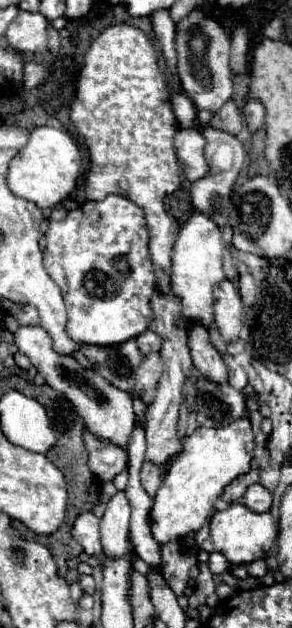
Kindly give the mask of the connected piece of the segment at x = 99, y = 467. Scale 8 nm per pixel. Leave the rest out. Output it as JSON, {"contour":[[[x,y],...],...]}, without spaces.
{"contour":[[[84,432],[84,444],[88,450],[88,466],[100,482],[112,482],[114,476],[126,468],[128,454],[120,446],[98,440],[90,432]]]}

